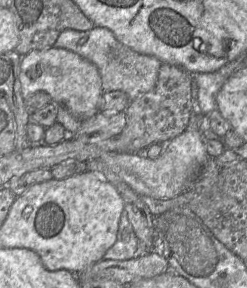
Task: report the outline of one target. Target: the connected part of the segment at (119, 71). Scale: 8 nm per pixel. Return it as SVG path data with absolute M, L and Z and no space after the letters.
M100 26L88 31L65 29L54 44L56 48L70 50L95 64L100 72L103 92L123 91L128 95L130 104L155 87L162 62L155 56L140 54L137 63L124 64L115 58L115 49L123 46L108 28Z

